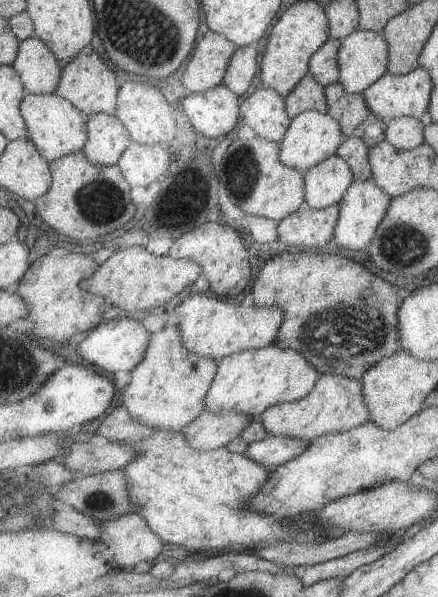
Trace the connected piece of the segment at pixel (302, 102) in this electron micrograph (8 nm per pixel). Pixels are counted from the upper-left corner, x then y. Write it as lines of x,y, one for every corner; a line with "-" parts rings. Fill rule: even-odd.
308,71
306,77
302,78
299,85
287,96
288,114
294,119
304,111
316,110
328,114
330,105
326,94
327,87
322,86
318,79

